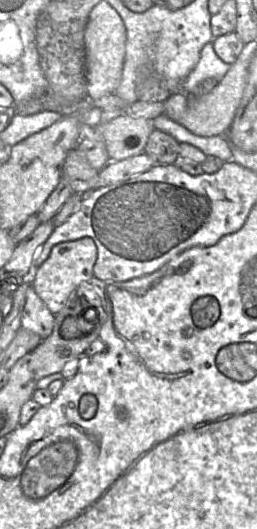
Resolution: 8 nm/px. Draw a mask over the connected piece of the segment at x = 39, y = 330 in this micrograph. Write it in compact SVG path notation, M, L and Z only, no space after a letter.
M32 284L26 293L26 302L21 318L22 328L38 334L42 340L48 338L55 324L55 315L37 295Z

